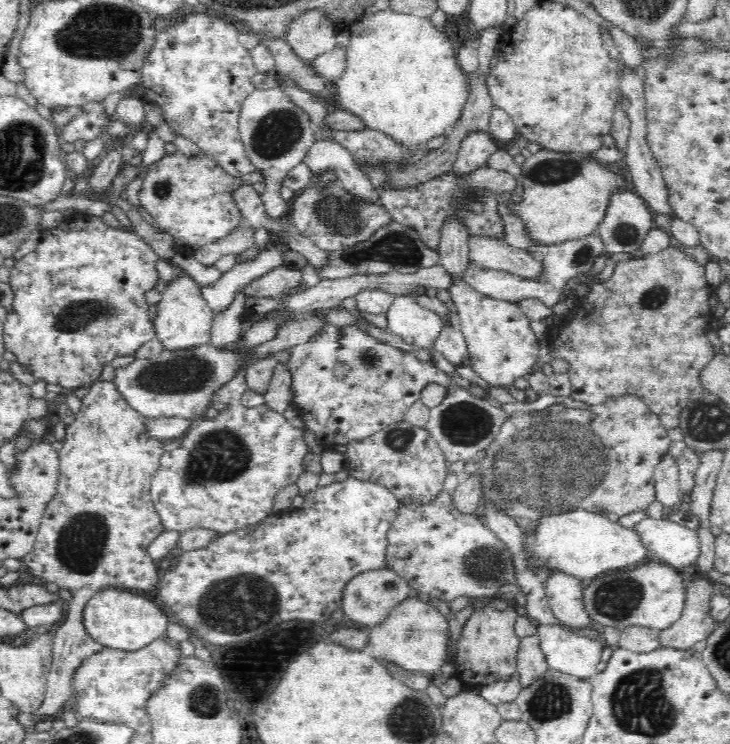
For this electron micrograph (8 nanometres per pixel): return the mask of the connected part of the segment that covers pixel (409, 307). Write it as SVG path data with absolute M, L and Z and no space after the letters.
M412 295L392 297L386 309L386 326L407 343L422 348L433 344L442 324L436 313L420 306Z

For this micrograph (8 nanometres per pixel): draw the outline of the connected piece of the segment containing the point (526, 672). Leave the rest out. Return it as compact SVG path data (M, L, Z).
M538 633L519 639L520 644L516 652L517 672L520 684L524 686L548 667L548 661L541 650Z

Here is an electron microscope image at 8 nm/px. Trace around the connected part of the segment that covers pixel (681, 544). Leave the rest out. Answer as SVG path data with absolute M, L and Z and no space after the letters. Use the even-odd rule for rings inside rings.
M642 518L634 524L633 533L657 560L681 569L696 562L698 539L696 533L669 519Z

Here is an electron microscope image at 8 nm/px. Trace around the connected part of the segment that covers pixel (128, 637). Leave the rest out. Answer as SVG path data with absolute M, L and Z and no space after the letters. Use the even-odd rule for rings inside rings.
M116 588L98 589L81 610L81 625L92 642L105 648L135 651L163 638L168 618L154 600Z

